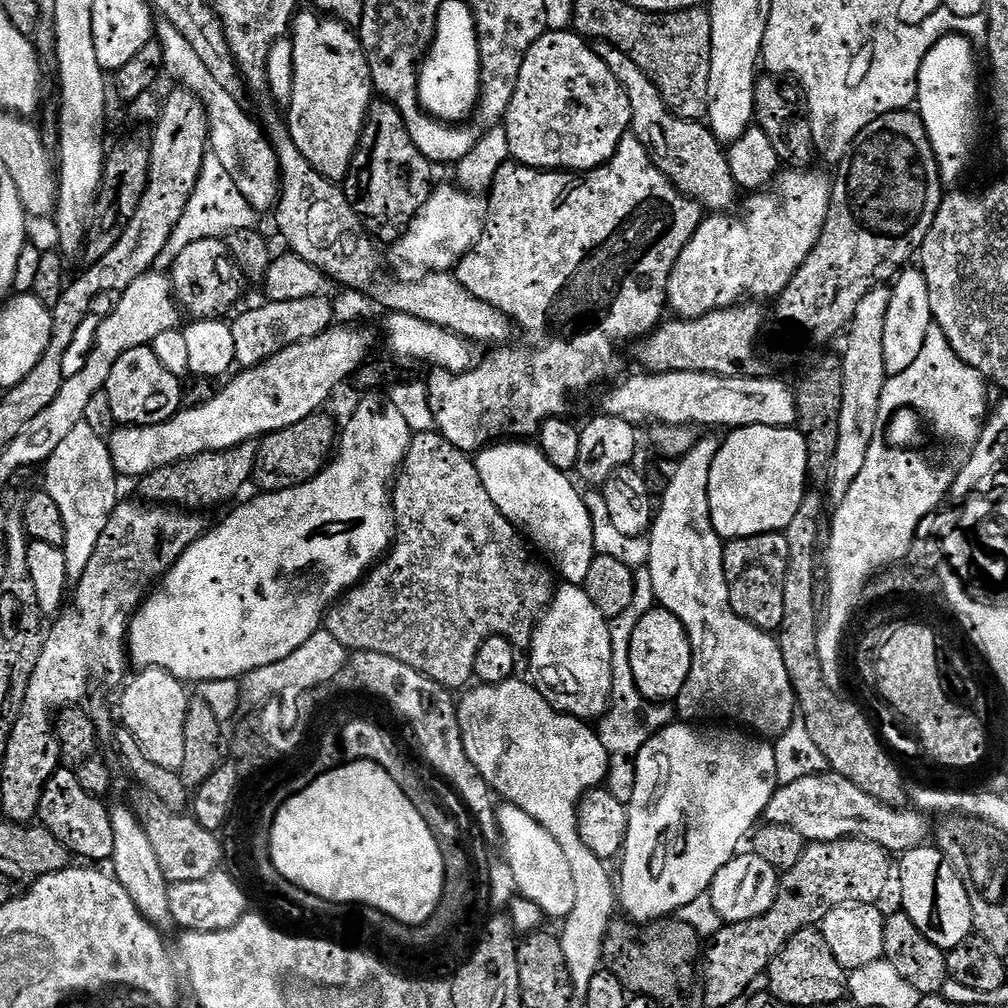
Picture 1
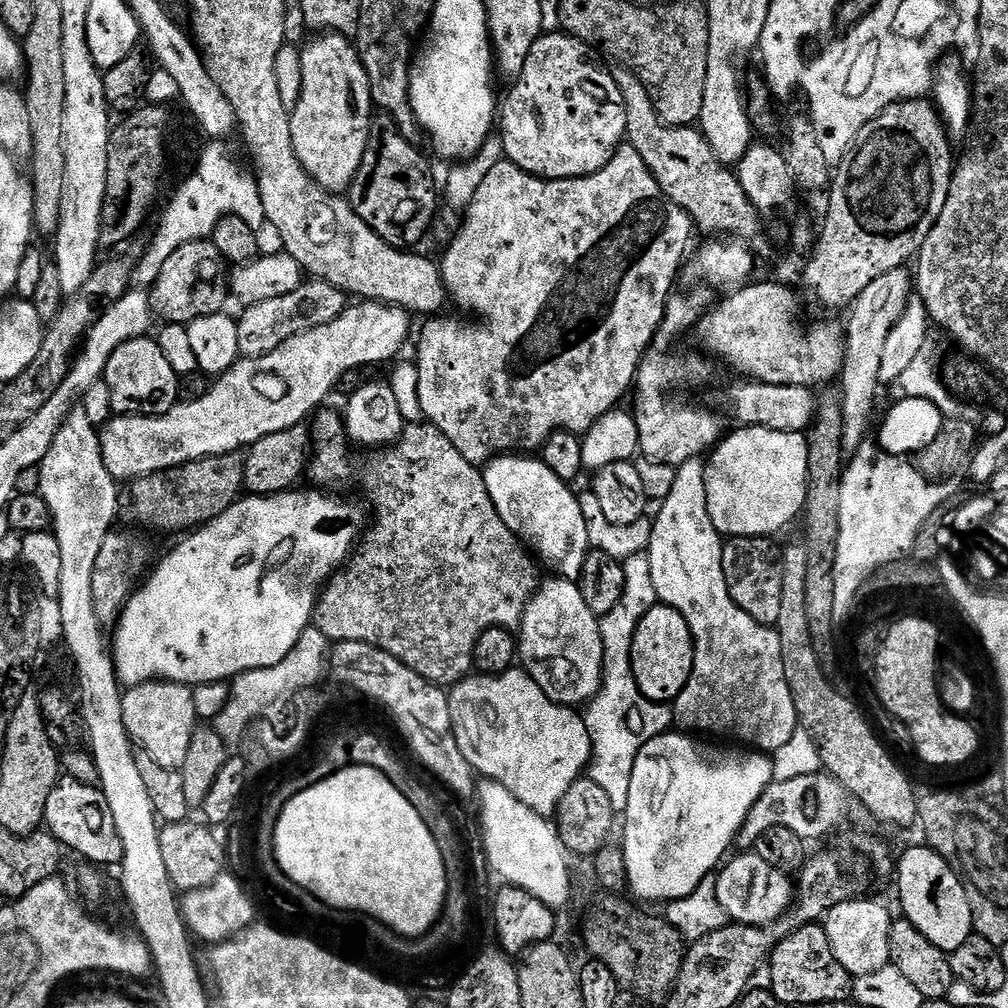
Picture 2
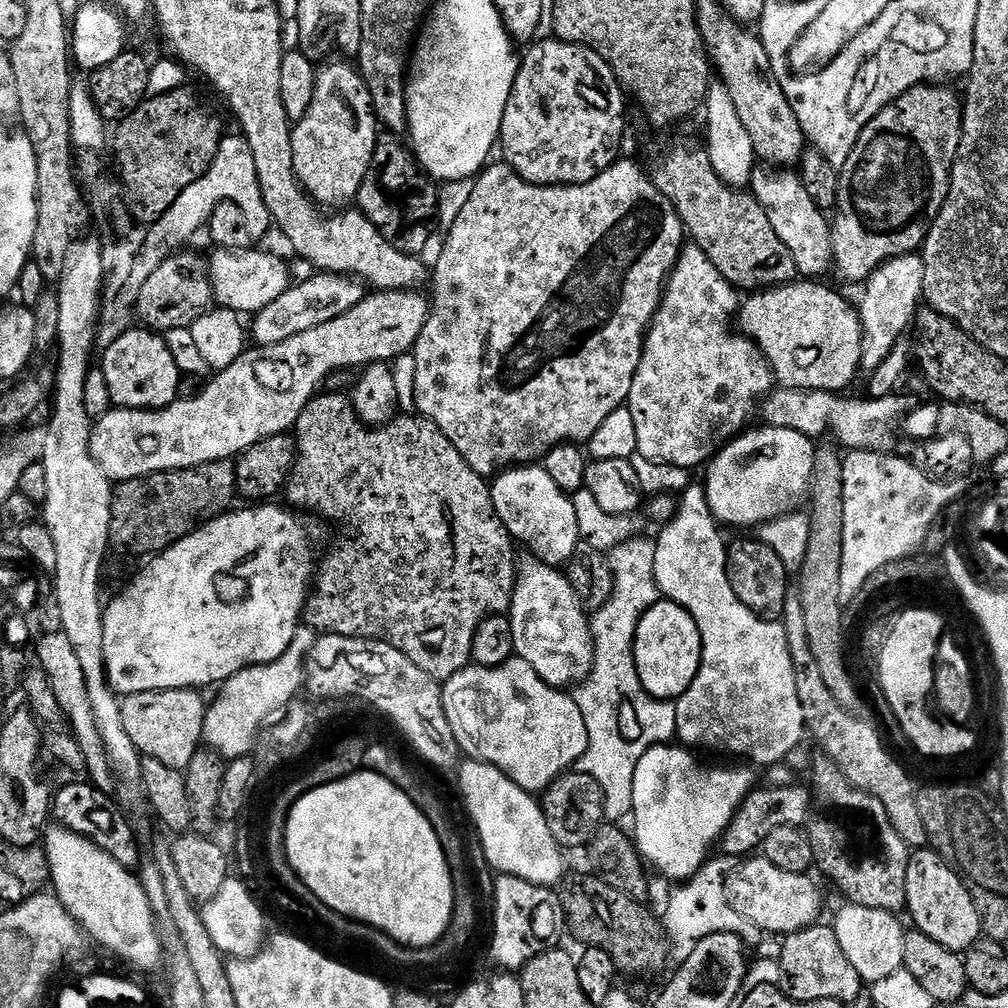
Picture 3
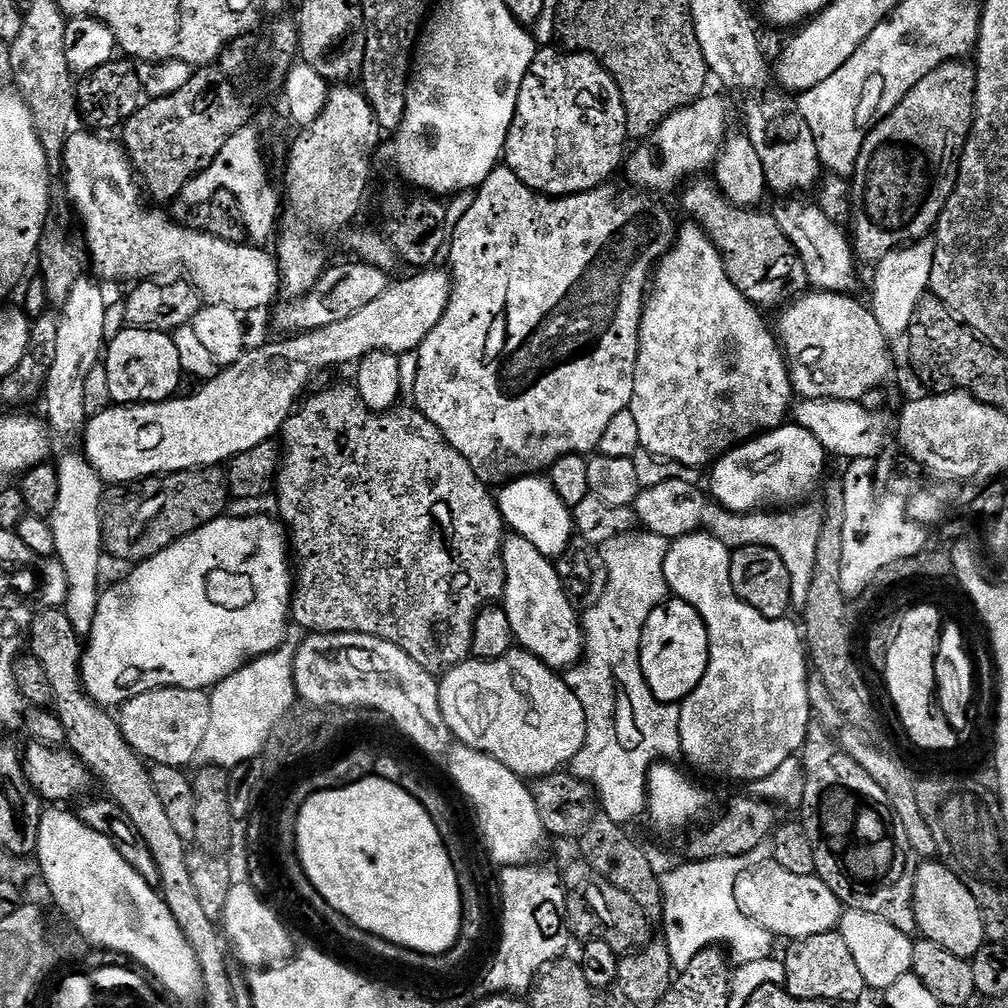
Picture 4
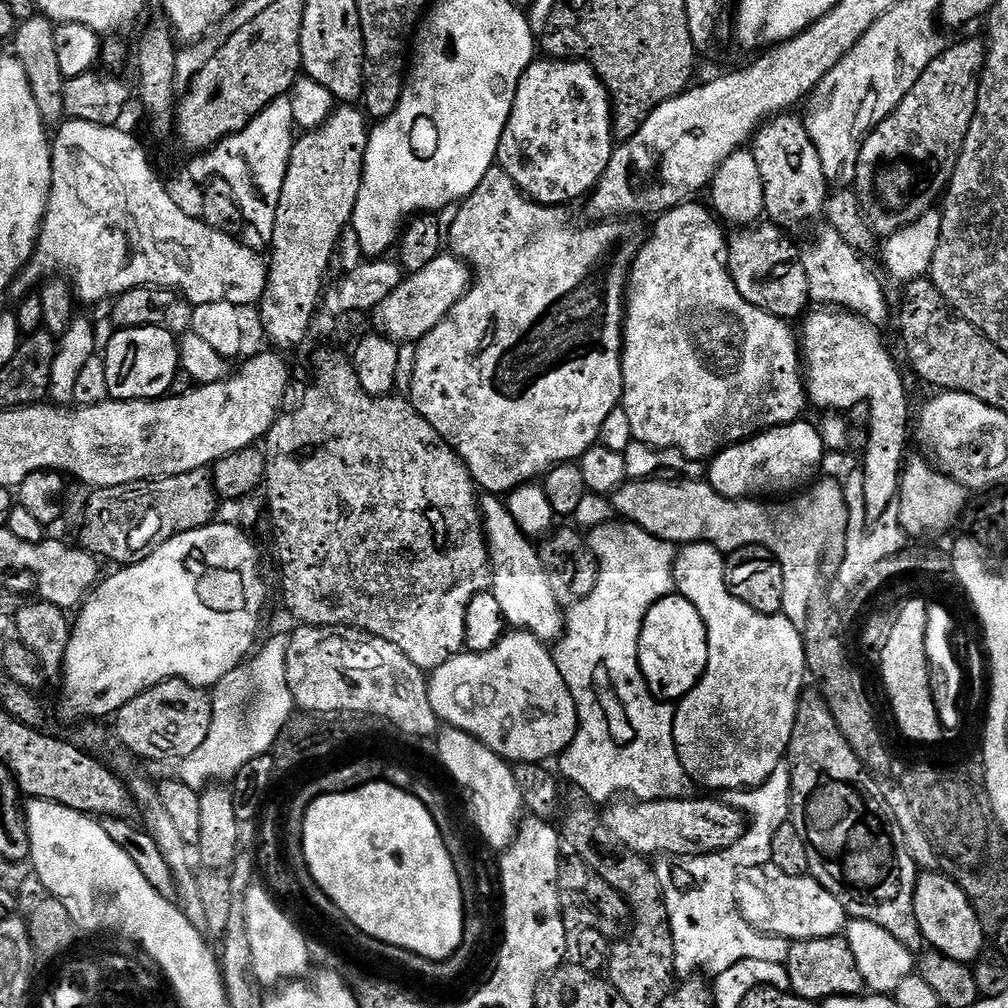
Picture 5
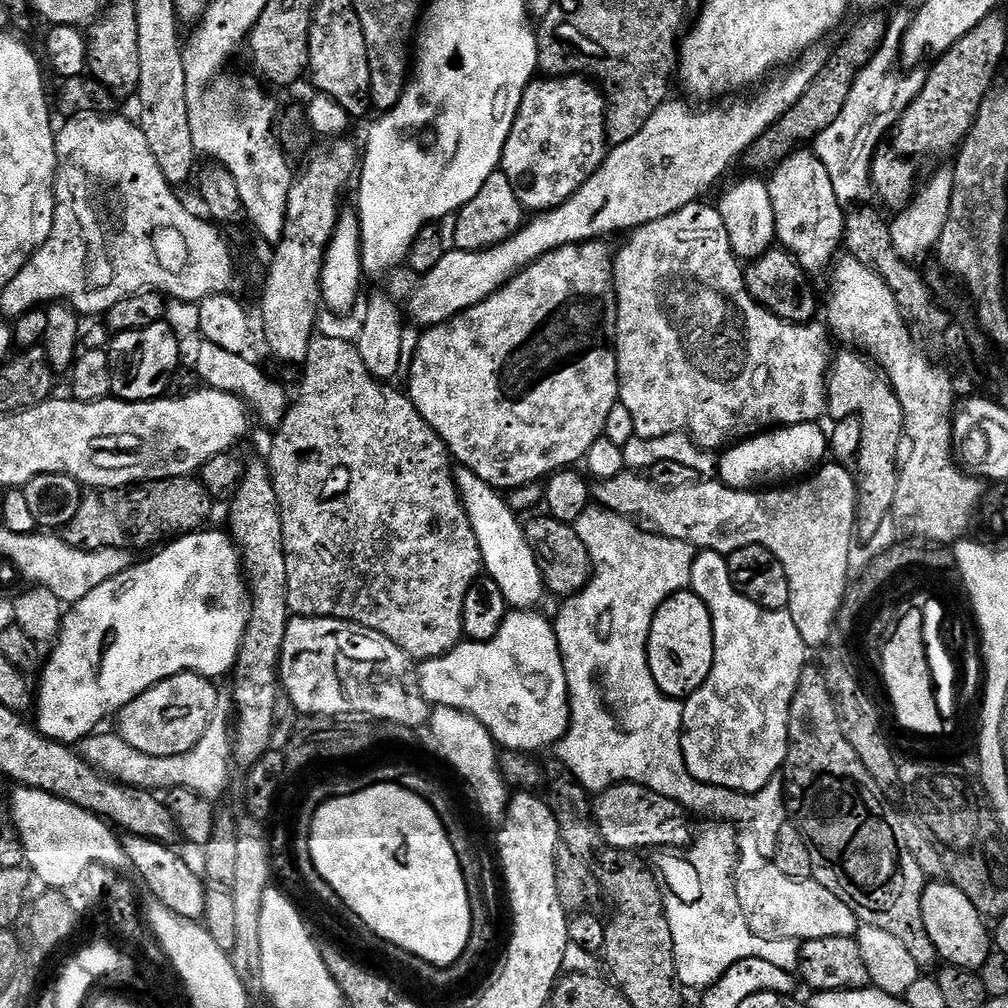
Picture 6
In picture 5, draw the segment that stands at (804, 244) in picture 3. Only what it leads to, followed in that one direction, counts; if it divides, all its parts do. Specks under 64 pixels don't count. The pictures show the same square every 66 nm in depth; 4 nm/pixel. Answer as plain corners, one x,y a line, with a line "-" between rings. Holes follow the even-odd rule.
831,226
816,236
816,241
802,252
802,263
808,279
808,294
817,305
831,306
836,310
852,312
861,316
868,324
881,326
888,320
888,302
880,280
863,264
861,253
856,252
833,230

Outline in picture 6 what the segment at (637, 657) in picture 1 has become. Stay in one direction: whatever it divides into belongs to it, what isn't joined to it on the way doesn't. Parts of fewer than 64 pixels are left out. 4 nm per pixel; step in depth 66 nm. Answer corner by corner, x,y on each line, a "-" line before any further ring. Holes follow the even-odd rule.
692,591
667,596
654,614
648,635
648,665
661,692
673,698
687,698
706,682
714,666
714,630
710,610

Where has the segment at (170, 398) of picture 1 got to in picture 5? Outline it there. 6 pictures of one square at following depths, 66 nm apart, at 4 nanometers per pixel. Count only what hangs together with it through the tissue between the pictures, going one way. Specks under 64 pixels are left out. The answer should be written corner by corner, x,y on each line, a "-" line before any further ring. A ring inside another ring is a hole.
151,324
141,328
122,328
114,332
109,348
102,352
106,366
106,386
111,399
158,400
171,393
176,373
181,371
180,349
177,337
172,337
166,329
167,327

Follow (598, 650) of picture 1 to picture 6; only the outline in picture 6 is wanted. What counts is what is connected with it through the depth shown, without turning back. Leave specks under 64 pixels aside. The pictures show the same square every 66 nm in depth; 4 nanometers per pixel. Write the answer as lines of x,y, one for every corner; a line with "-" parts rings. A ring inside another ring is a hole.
457,467
454,479
460,489
460,503
466,510
474,538
478,538
480,562
487,579
498,582
498,590
502,590
505,605
516,610
535,609
536,603
546,596
546,585
540,573
540,561
524,536
522,520
516,517
519,515
509,507
497,489
482,482
482,478
478,478
478,474
468,468

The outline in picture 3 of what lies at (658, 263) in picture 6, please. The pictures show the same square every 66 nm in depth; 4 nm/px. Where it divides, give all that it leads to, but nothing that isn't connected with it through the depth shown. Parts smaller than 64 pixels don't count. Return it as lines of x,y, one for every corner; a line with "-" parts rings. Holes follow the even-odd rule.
689,243
681,248
680,257
676,260
676,267
673,268
672,275
666,281
664,297
660,300
660,309
656,311
656,316
652,319
652,326
644,337
644,353
640,359
638,370
634,374
634,382
630,386
630,394
626,405
630,410
630,418
634,418
634,430
638,434
636,450
640,458
655,460
660,464
669,464
670,466
689,470
696,470
699,464
701,466
707,465
729,440
735,440
749,427
748,419
754,416
764,397
773,391
774,379
768,360
752,340
734,331
734,317
738,311
738,297
736,298
736,296
738,296
737,289
732,287
730,281
716,269
714,262
710,262
710,258
697,244

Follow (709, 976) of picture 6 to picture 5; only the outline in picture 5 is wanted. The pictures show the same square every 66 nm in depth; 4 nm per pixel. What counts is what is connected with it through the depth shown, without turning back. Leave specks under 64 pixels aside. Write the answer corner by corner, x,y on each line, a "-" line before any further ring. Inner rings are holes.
719,852
709,856
685,856
675,864
676,868
670,869
668,876
666,872
662,883
674,934
677,973
696,974
699,968
709,968
712,974
719,974
743,960
775,964
787,961
789,941
764,935
743,917
736,901
736,883
732,881
732,872
728,872
728,860
720,860

